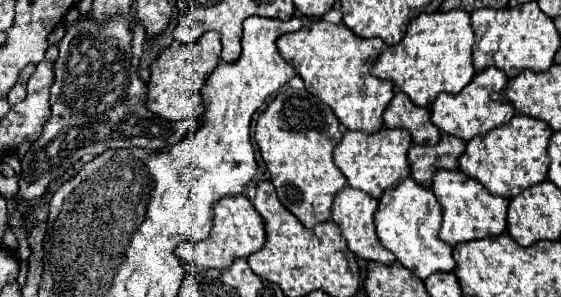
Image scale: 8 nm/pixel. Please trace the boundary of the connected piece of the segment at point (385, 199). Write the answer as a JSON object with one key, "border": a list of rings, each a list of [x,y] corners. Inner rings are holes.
{"border":[[[412,178],[400,182],[394,190],[384,192],[380,198],[380,208],[374,216],[376,232],[384,248],[388,248],[398,262],[408,266],[420,280],[436,272],[452,272],[456,268],[456,260],[452,256],[452,246],[442,242],[440,232],[442,222],[442,206],[430,188],[416,184]]]}

